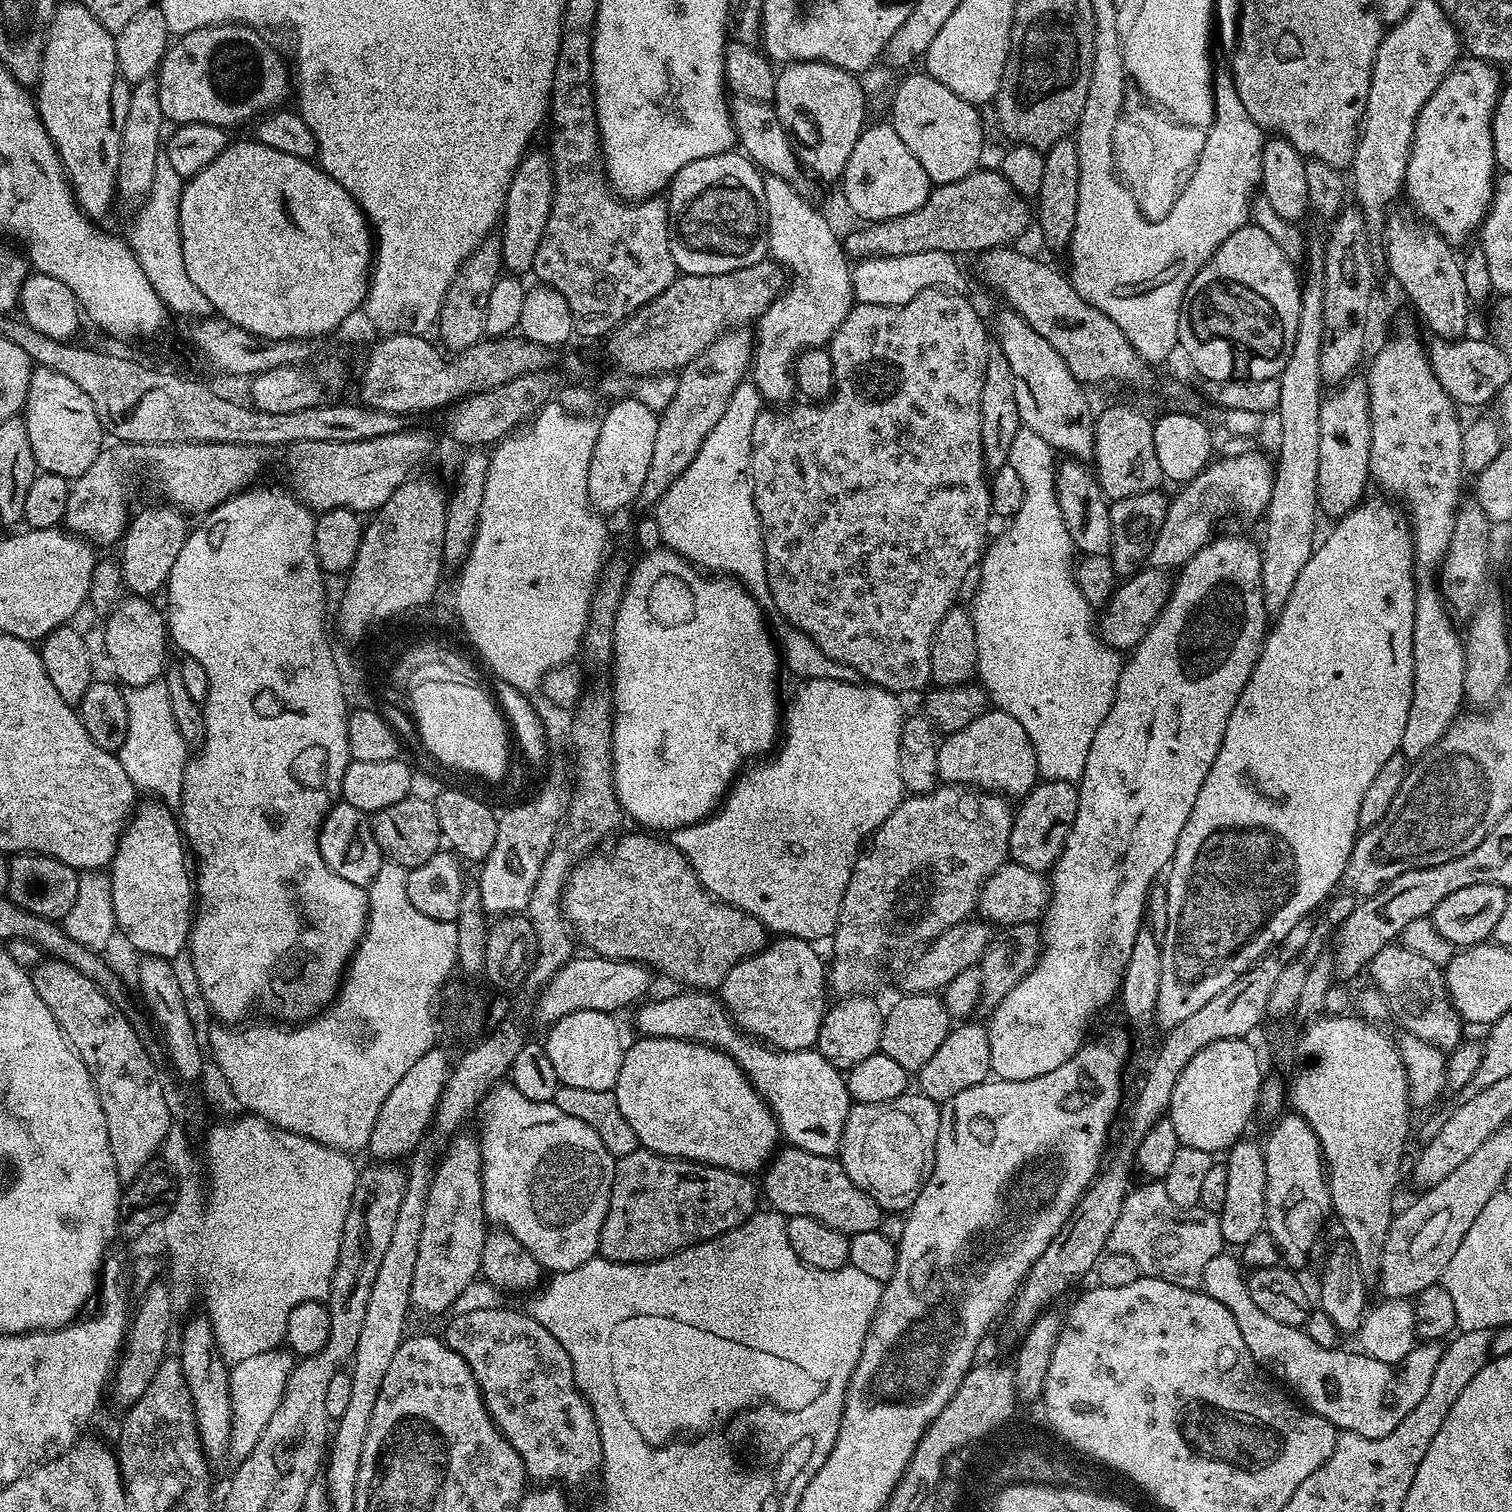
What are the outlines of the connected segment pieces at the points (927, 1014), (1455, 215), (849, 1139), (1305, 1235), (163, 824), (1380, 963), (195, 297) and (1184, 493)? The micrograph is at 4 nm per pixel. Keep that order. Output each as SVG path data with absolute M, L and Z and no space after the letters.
M913 992L901 995L901 1000L884 1014L882 1026L882 1042L880 1051L885 1052L898 1066L902 1066L910 1074L919 1073L932 1055L938 1051L938 1046L946 1042L950 1031L950 1017L944 1009L943 999L939 995L927 992Z
M1457 60L1452 71L1422 106L1414 126L1402 192L1405 197L1408 195L1410 203L1416 204L1415 215L1431 224L1436 233L1453 246L1459 246L1471 232L1473 235L1479 229L1488 215L1488 206L1492 203L1492 191L1498 175L1492 145L1492 111L1496 108L1502 91L1502 79L1495 71L1499 72L1487 60Z
M909 1090L898 1098L890 1098L890 1102L853 1103L848 1111L846 1126L842 1130L839 1162L846 1170L846 1174L850 1174L850 1182L866 1190L866 1194L870 1194L870 1198L874 1198L874 1202L878 1202L878 1206L885 1213L907 1213L918 1198L922 1186L930 1178L936 1165L940 1110L941 1105L937 1101L926 1098L919 1090Z
M1284 1114L1275 1121L1268 1141L1263 1141L1266 1162L1266 1231L1280 1251L1280 1259L1288 1268L1300 1270L1308 1260L1324 1219L1332 1212L1332 1199L1320 1143L1310 1126L1300 1116Z
M148 802L152 804L141 803L139 807L133 811L123 834L120 836L120 844L116 848L116 853L112 859L110 865L110 875L112 879L113 890L113 906L114 906L114 918L116 919L116 927L119 935L124 935L128 939L128 944L132 948L137 948L140 951L141 957L157 956L163 960L172 962L175 961L175 956L185 951L188 947L188 934L192 931L192 917L194 915L194 880L190 875L190 860L186 855L186 841L182 835L182 826L178 821L177 815L173 812L173 809L167 804L161 804L159 802Z
M1400 942L1387 944L1366 966L1372 975L1371 987L1384 997L1391 1019L1396 1019L1410 1036L1417 1036L1422 1042L1441 1050L1451 1050L1462 1043L1460 1036L1466 1031L1448 998L1448 988L1444 985L1442 968L1427 958L1414 954Z
M163 154L158 158L158 166L154 170L154 186L150 194L135 213L136 221L132 224L132 233L126 236L132 253L138 258L138 266L150 278L150 286L154 286L154 294L162 298L169 313L180 316L192 316L193 319L208 318L213 315L210 302L194 282L190 282L190 274L186 274L186 262L182 262L182 234L180 233L180 191L185 181L170 166L170 158Z
M1240 452L1237 456L1228 456L1225 460L1213 459L1204 471L1179 489L1175 497L1169 499L1166 510L1166 522L1154 538L1147 563L1154 568L1179 570L1184 564L1208 544L1212 523L1220 520L1224 512L1236 508L1240 516L1263 517L1270 502L1274 464L1260 452Z

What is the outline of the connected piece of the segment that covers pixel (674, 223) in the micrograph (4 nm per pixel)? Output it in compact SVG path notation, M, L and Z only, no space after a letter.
M729 150L722 154L714 154L710 158L698 158L698 162L690 162L678 170L666 192L668 202L668 237L670 238L670 254L674 258L677 269L686 276L717 276L730 274L730 270L742 270L746 266L754 266L754 262L765 259L768 250L768 215L766 214L766 194L764 193L764 176L759 168L740 150Z

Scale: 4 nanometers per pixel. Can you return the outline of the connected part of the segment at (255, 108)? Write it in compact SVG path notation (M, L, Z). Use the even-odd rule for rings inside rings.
M215 24L179 37L169 47L158 69L158 98L165 121L176 126L206 122L210 126L233 130L247 120L255 121L279 109L283 105L280 103L290 96L290 68L284 65L283 58L260 36L263 35L247 24Z

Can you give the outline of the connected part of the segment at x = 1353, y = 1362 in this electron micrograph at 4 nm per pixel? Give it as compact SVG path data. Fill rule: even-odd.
M1225 1250L1214 1254L1214 1258L1206 1262L1206 1270L1202 1270L1200 1288L1210 1298L1222 1302L1222 1306L1226 1306L1230 1314L1234 1314L1234 1322L1238 1322L1238 1331L1246 1342L1246 1350L1250 1350L1261 1369L1277 1381L1285 1380L1311 1411L1329 1420L1340 1432L1362 1434L1362 1438L1386 1438L1386 1434L1390 1434L1390 1430L1394 1430L1394 1426L1398 1426L1398 1422L1402 1422L1402 1418L1406 1418L1406 1414L1410 1414L1410 1410L1414 1410L1414 1406L1418 1406L1418 1402L1426 1398L1426 1390L1430 1390L1430 1378L1434 1378L1434 1366L1438 1366L1440 1361L1442 1348L1439 1343L1417 1343L1416 1347L1410 1350L1410 1354L1406 1354L1406 1358L1402 1358L1402 1362L1397 1364L1378 1362L1378 1358L1370 1358L1359 1350L1343 1352L1343 1347L1340 1346L1318 1346L1318 1342L1314 1342L1314 1338L1310 1338L1303 1327L1278 1322L1257 1307L1257 1303L1250 1298L1241 1261L1233 1253L1232 1257L1230 1252Z

